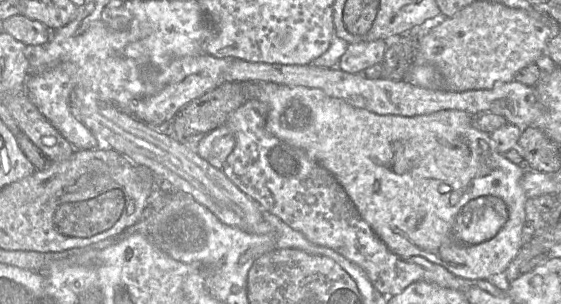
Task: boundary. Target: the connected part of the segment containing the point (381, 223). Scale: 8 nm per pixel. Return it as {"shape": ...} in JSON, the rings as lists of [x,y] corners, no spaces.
{"shape":[[[261,83],[259,101],[268,106],[265,122],[266,131],[282,141],[302,150],[311,159],[327,169],[342,185],[361,217],[384,242],[387,248],[400,256],[422,256],[430,262],[445,267],[452,274],[466,279],[497,280],[503,277],[510,263],[523,247],[523,226],[526,219],[525,204],[528,199],[521,185],[526,169],[509,161],[500,153],[490,134],[476,129],[471,123],[471,114],[459,110],[442,110],[426,115],[400,116],[379,115],[365,109],[353,107],[342,99],[328,96],[318,88],[286,86],[282,84]]]}

